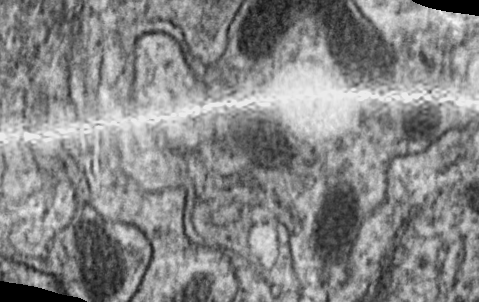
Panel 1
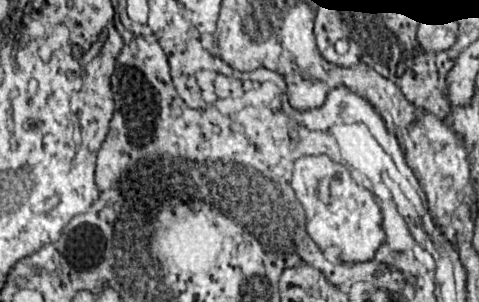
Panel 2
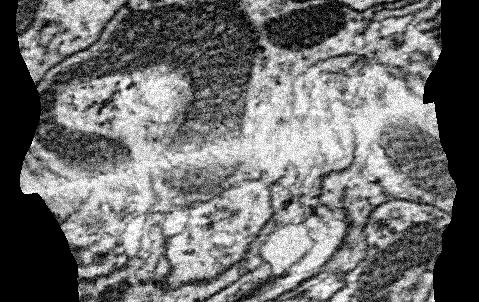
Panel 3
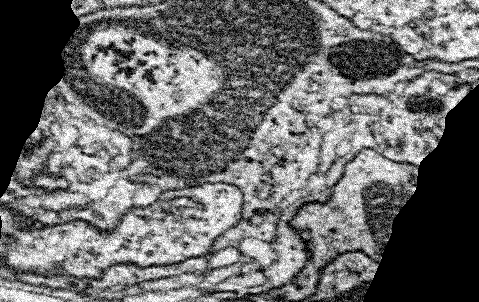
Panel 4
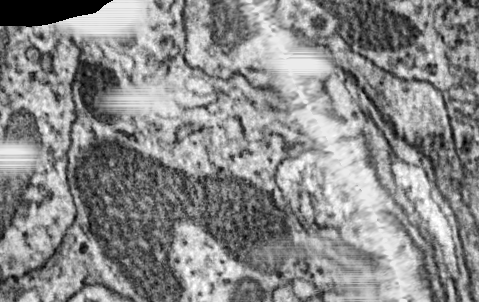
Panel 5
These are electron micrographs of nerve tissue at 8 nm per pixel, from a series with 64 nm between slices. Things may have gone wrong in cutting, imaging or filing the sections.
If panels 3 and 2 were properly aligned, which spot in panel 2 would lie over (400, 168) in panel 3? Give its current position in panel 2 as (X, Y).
(284, 25)

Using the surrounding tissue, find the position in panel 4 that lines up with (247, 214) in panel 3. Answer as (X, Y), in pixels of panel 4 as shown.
(215, 212)

